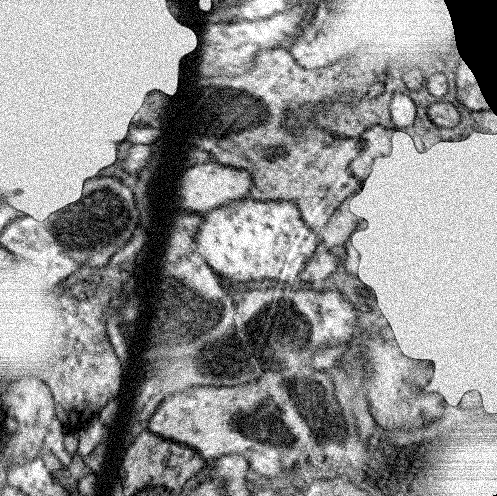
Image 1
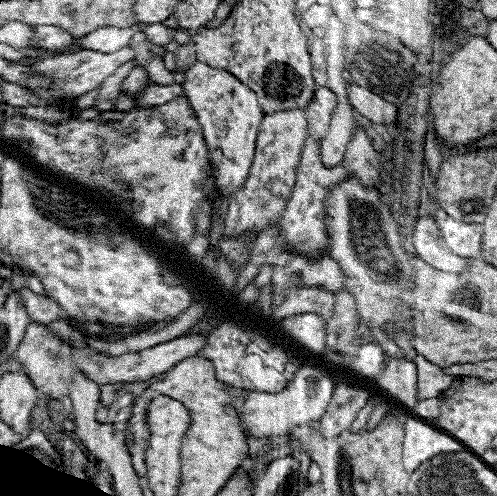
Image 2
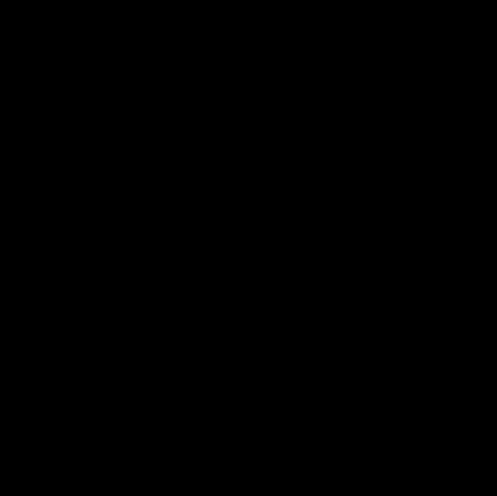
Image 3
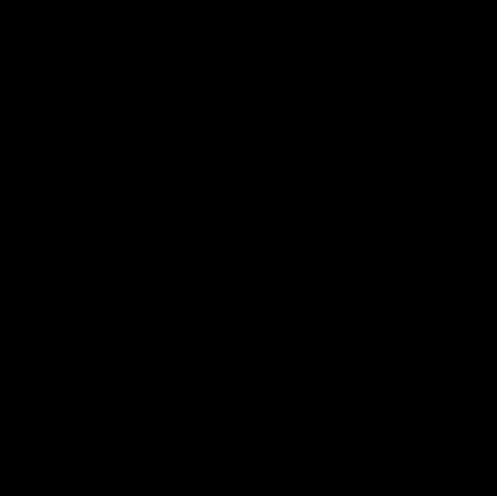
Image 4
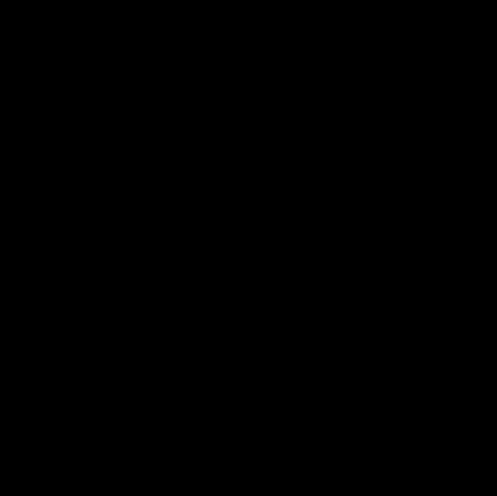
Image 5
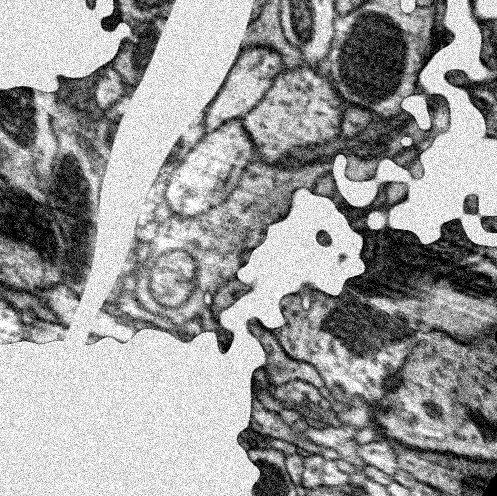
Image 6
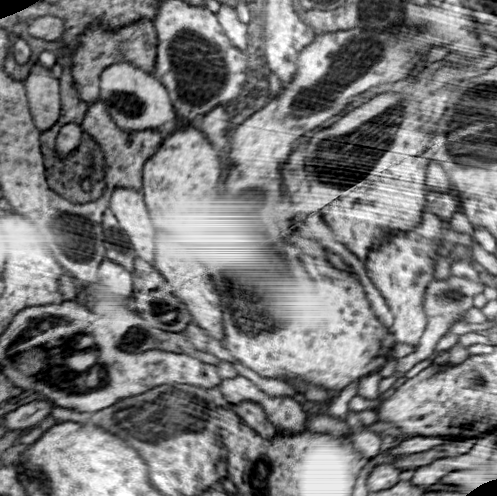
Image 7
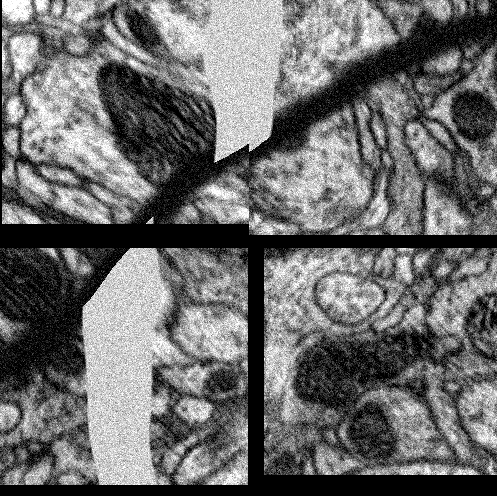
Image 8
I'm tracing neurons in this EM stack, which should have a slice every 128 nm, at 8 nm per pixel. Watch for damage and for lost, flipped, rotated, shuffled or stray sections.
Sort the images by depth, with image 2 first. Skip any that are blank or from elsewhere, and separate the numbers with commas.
2, 8, 6, 7, 1

